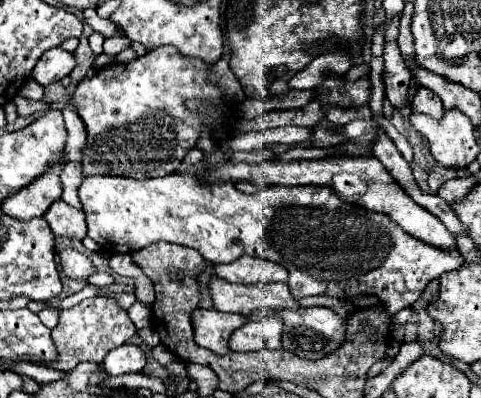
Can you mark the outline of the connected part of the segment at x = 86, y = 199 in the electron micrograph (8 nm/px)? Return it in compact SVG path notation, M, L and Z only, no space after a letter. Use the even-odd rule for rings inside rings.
M173 172L169 176L163 178L145 178L145 180L133 180L133 178L125 178L125 176L85 176L81 186L79 186L79 200L83 204L83 210L87 214L87 226L89 226L89 238L95 240L101 250L107 250L109 254L129 254L141 248L147 248L155 242L171 242L171 244L181 244L181 246L189 246L195 248L205 260L213 262L213 264L229 264L241 256L261 256L265 260L273 260L281 266L285 266L289 270L289 286L291 286L291 294L295 300L307 298L307 296L333 296L333 298L357 298L357 296L377 296L381 302L385 302L385 306L389 308L391 314L413 306L417 302L417 298L423 294L423 290L427 288L427 284L435 278L439 278L443 272L451 272L463 266L463 256L461 254L443 254L443 250L435 250L433 246L427 246L425 242L417 242L417 238L411 238L407 232L403 232L399 228L399 224L395 224L389 216L385 214L377 214L377 212L367 212L355 204L347 204L343 200L337 200L335 194L331 192L331 188L319 188L319 186L271 186L263 192L257 194L243 194L239 192L235 186L199 186L199 180L195 178L195 174L179 174Z

